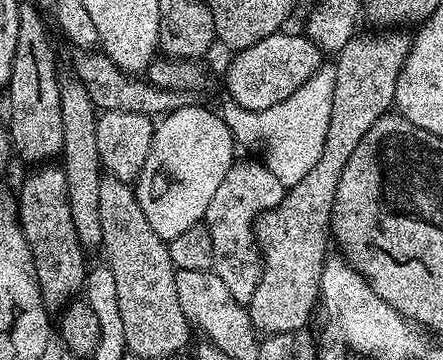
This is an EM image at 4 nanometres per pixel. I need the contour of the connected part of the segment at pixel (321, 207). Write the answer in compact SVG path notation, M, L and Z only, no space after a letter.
M369 30L366 36L355 34L348 42L347 46L343 46L341 52L336 53L337 69L333 72L333 80L331 76L331 118L327 126L327 138L323 144L323 154L319 154L319 162L315 162L315 166L311 166L311 171L304 176L299 182L295 182L295 186L286 191L283 202L279 202L279 206L275 206L260 213L255 225L257 233L257 245L261 247L261 277L259 278L259 286L255 286L255 294L249 303L249 317L253 323L253 331L261 336L270 336L271 334L287 334L288 332L297 334L305 323L315 316L315 309L319 304L321 295L321 275L325 269L325 261L329 244L331 248L331 229L329 227L329 219L333 213L335 206L335 190L339 190L339 178L343 174L343 166L347 166L347 158L351 158L351 154L355 150L355 146L359 146L359 142L363 142L363 134L367 134L367 130L371 130L371 126L375 126L375 122L380 116L386 115L394 107L395 104L395 86L399 82L399 74L403 70L403 62L407 62L407 54L409 53L409 45L411 43L410 33L405 33L405 30Z

